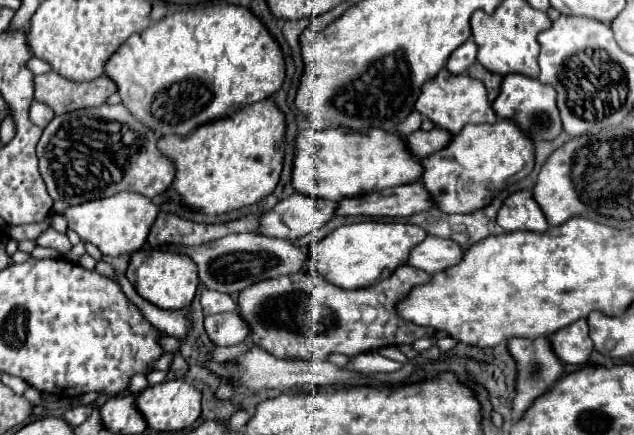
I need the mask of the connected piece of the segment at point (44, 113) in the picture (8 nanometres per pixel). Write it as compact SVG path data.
M34 99L32 101L32 109L30 109L30 117L32 117L34 125L38 125L40 129L44 129L44 125L48 125L48 121L52 121L54 111L46 103Z

